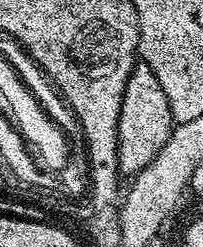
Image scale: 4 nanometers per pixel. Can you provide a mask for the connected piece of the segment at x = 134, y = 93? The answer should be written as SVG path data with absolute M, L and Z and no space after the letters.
M137 63L126 82L118 118L118 162L121 173L135 174L143 171L162 150L162 146L166 146L173 127L170 106L166 102L166 94L162 94L158 78L154 78L154 70L150 70L148 64Z

